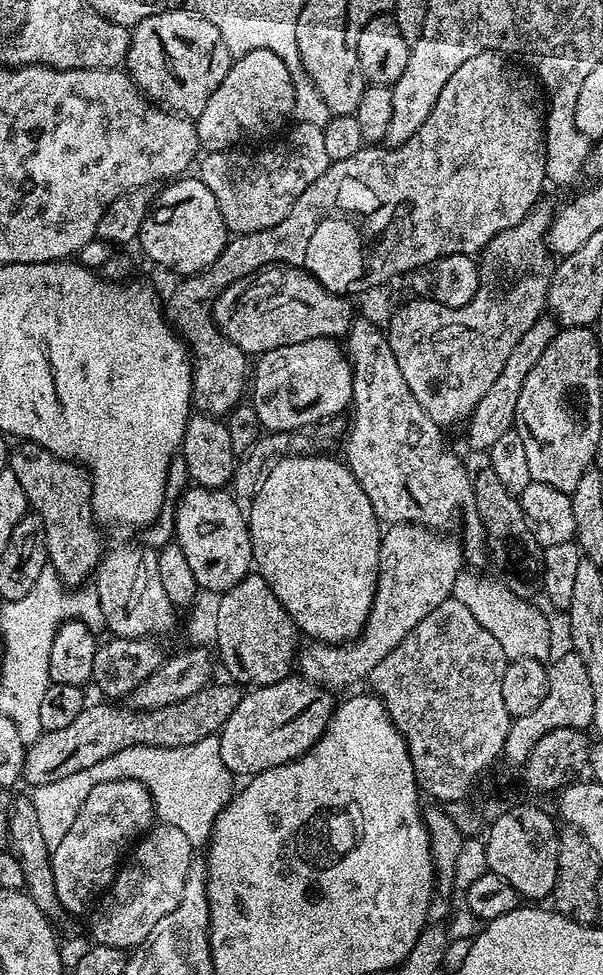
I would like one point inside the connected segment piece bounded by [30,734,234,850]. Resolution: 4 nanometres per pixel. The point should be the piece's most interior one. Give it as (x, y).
(190, 785)

